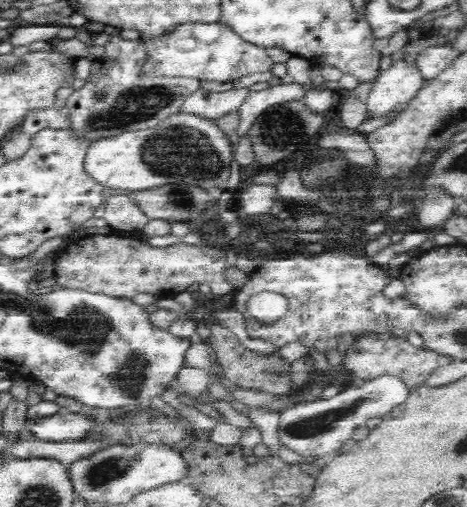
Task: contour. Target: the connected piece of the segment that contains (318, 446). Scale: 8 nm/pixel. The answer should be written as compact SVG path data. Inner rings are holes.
M378 377L360 387L350 387L331 399L321 399L300 404L280 415L278 439L280 445L298 455L310 459L329 458L340 452L342 445L358 427L365 426L372 419L384 419L408 398L408 387L396 377Z

